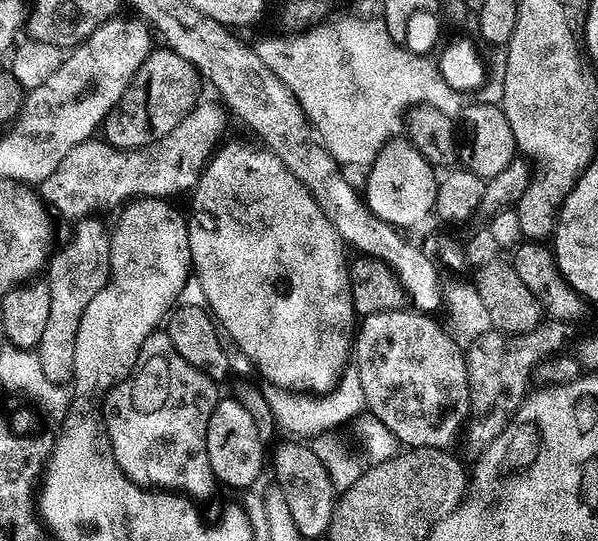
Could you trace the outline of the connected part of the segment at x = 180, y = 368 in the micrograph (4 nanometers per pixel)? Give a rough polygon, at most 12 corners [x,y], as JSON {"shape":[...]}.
{"shape":[[165,330],[104,397],[133,483],[216,488],[208,421],[219,384]]}

